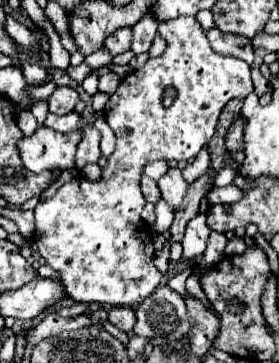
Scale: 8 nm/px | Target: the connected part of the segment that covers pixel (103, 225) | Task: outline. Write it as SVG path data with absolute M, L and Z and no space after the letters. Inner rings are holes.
M178 17L176 21L162 21L162 23L158 25L158 35L166 39L166 43L168 43L166 51L164 51L160 57L156 57L156 59L148 59L142 69L136 69L136 71L132 71L130 75L126 75L126 77L122 79L122 83L118 85L116 93L110 95L110 111L104 109L104 117L106 117L108 125L112 127L112 131L116 133L116 151L110 155L108 167L102 171L102 179L100 179L98 183L90 183L90 181L86 181L86 179L80 179L78 185L76 185L76 179L72 179L72 181L64 183L52 197L48 197L48 199L44 199L44 201L38 201L38 205L36 205L36 209L34 209L34 213L36 213L36 229L34 229L34 231L36 231L36 233L34 233L32 239L34 239L34 243L38 245L38 253L46 259L46 263L48 263L52 269L56 269L56 273L58 273L60 279L64 281L66 293L68 293L74 301L78 301L78 303L108 303L108 305L114 305L114 307L136 307L136 305L140 305L140 301L144 301L150 293L154 293L154 289L160 285L162 273L160 273L160 271L154 267L154 263L152 263L152 259L154 259L152 239L150 239L150 235L148 235L148 227L142 225L142 217L140 217L140 213L142 213L142 209L144 209L144 205L146 205L144 195L142 195L142 191L140 191L142 169L144 169L146 163L150 163L150 161L160 161L160 159L162 159L162 161L194 159L194 157L198 155L198 151L212 139L212 135L214 135L214 131L216 131L218 115L220 115L222 107L224 107L230 99L244 99L248 93L254 91L254 85L252 85L252 79L250 79L250 65L248 65L246 61L240 61L238 57L224 57L224 55L216 53L216 51L208 45L206 33L204 33L204 29L202 29L202 25L198 23L196 17ZM166 89L174 89L174 91L176 91L176 99L174 99L174 103L172 103L170 107L164 107L164 105L162 105L162 99L164 99Z

